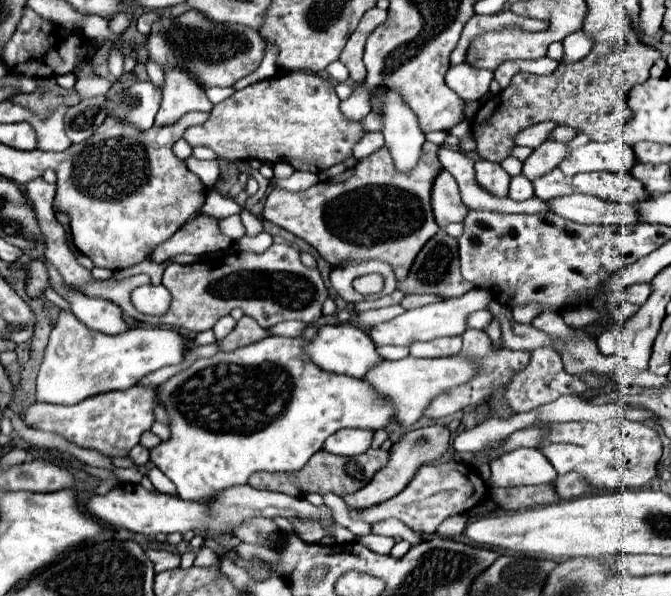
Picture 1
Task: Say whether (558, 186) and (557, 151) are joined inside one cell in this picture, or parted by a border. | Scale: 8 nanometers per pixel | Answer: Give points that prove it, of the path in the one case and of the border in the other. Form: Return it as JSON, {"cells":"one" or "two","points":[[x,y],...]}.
{"cells":"two","points":[[531,180],[534,178],[542,177],[544,174],[547,174],[550,170],[559,167]]}

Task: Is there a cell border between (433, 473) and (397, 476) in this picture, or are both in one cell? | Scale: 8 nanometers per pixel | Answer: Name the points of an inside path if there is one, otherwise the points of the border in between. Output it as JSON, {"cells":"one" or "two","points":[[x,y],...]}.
{"cells":"two","points":[[373,508],[391,500],[396,494],[400,494],[414,477],[416,470],[420,466],[440,460]]}

